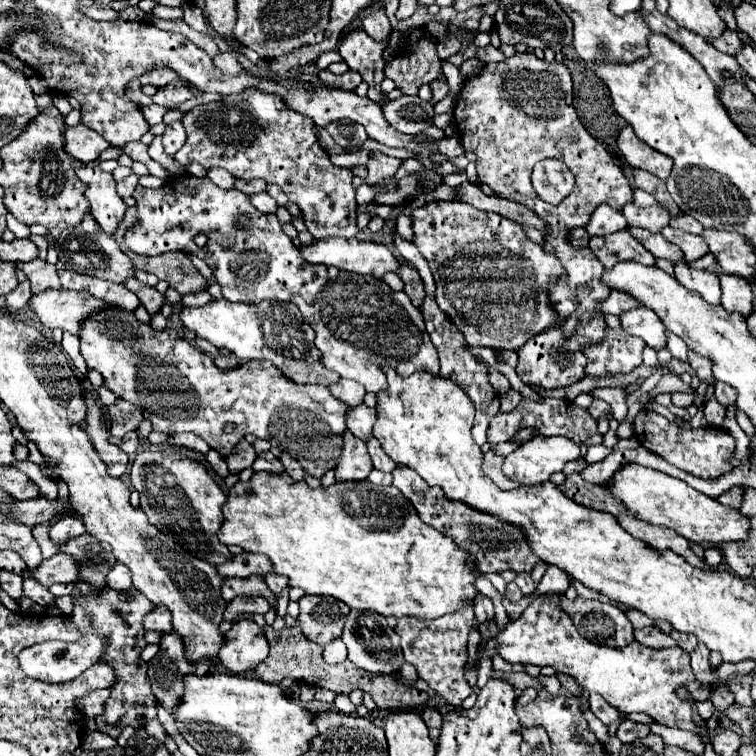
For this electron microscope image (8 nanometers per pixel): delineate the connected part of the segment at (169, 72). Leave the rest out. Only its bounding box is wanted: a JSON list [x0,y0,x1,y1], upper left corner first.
[140,67,178,87]

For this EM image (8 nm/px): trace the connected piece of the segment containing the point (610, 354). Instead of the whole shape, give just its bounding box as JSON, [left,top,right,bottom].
[584,329,646,375]

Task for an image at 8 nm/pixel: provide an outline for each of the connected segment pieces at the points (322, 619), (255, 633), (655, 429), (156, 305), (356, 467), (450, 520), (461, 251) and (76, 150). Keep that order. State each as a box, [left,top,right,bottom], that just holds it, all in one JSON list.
[[298,595,350,645],[218,619,268,673],[634,409,736,479],[124,277,164,313],[336,431,372,481],[392,465,542,573],[412,201,566,349],[66,123,110,163]]

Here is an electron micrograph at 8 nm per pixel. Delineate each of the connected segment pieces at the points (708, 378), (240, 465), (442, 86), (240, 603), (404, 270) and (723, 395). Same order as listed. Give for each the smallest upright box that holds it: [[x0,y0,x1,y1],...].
[[688,353,714,383],[226,439,256,473],[430,75,448,105],[224,595,272,619],[398,265,424,305],[714,383,738,407]]

